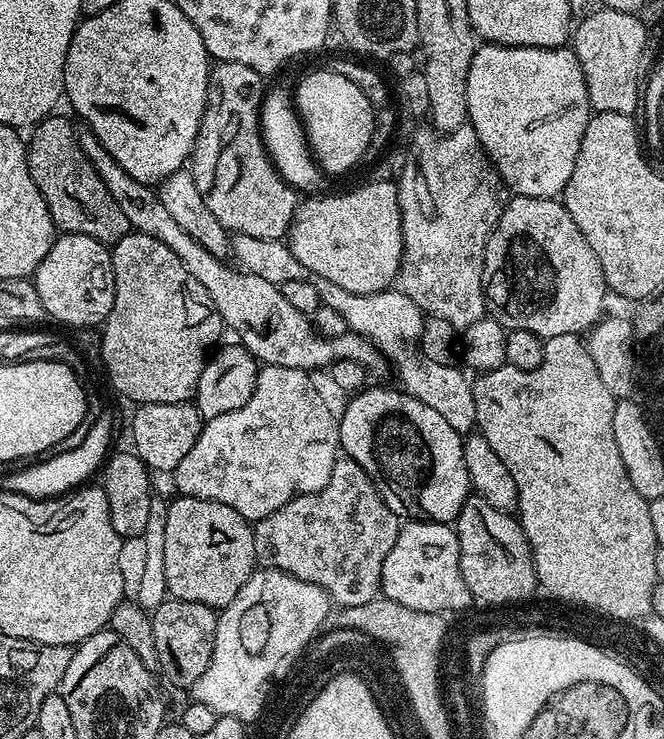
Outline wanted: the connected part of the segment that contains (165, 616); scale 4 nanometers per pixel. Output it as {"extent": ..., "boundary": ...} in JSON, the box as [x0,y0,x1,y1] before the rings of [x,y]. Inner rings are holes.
{"extent":[150,598,217,689],"boundary":[[[167,598],[150,615],[154,626],[154,650],[158,650],[162,676],[176,688],[191,689],[192,684],[202,678],[206,666],[210,666],[216,637],[217,609],[202,606],[202,602]]]}

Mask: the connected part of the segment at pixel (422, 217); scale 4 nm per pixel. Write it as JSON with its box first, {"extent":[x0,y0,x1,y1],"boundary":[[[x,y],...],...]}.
{"extent":[396,124,510,330],"boundary":[[[471,124],[462,125],[458,130],[445,132],[443,134],[436,131],[431,126],[420,128],[412,136],[412,148],[410,147],[410,163],[406,166],[404,175],[400,177],[396,184],[398,190],[398,206],[402,214],[402,262],[400,263],[400,274],[398,277],[399,291],[404,292],[414,303],[419,306],[420,311],[428,316],[438,316],[450,322],[454,330],[469,328],[474,322],[485,319],[486,301],[484,298],[484,251],[488,245],[490,234],[496,229],[496,223],[502,218],[504,208],[508,205],[510,193],[504,187],[503,180],[496,173],[496,167],[490,162],[490,158],[484,153],[482,142],[478,142],[478,134],[472,129]]]}

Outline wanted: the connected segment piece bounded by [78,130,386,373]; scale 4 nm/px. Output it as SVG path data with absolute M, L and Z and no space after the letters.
M81 131L78 139L82 150L86 154L86 158L90 158L98 178L102 178L102 182L106 182L106 190L110 190L110 198L114 198L114 202L118 202L119 208L122 209L122 214L126 214L126 222L129 229L142 234L150 234L150 238L158 238L158 242L170 246L170 250L174 250L174 254L178 254L178 259L182 261L182 266L186 266L186 270L190 270L190 275L198 282L202 282L203 288L206 289L206 294L210 294L218 314L224 320L225 329L231 332L232 328L233 334L236 335L233 337L243 344L245 350L261 365L290 366L294 370L311 373L313 371L312 368L324 370L327 369L329 364L338 362L342 358L350 358L350 362L358 362L373 373L380 372L383 368L386 368L383 354L364 336L359 336L357 332L350 331L338 334L336 337L320 335L316 325L310 319L309 313L290 306L290 302L286 302L286 298L282 298L279 284L266 282L264 278L248 273L236 266L231 266L232 268L230 268L224 264L226 262L221 257L210 254L204 246L198 246L198 242L194 242L194 238L190 238L190 234L186 234L186 230L182 230L182 226L178 226L178 221L167 212L166 206L162 206L159 195L149 185L138 182L138 178L130 178L130 174L126 174L126 170L122 170L122 166L118 166L118 162L114 162L114 158L110 158L110 154L102 146L102 142L98 142L98 138L92 131Z

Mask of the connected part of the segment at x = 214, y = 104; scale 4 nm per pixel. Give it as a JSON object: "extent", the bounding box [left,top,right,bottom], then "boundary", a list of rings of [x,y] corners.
{"extent":[190,60,298,241],"boundary":[[[221,60],[209,71],[208,97],[192,147],[190,171],[198,186],[198,194],[202,194],[202,202],[206,202],[210,214],[214,214],[229,233],[283,241],[296,217],[298,193],[272,167],[272,160],[264,149],[264,139],[260,137],[260,107],[265,91],[265,77],[250,70],[250,66],[242,66],[242,62]]]}

